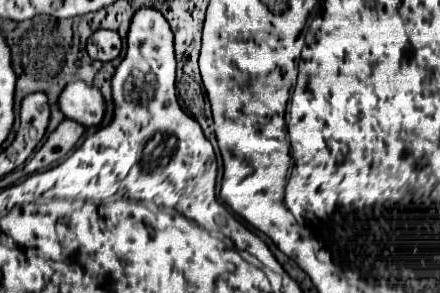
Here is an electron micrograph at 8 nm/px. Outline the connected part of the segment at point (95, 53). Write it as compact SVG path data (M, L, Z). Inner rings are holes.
M98 30L90 36L88 40L88 54L92 60L100 60L100 62L110 62L114 58L120 56L122 52L122 40L118 36L118 32L112 30Z

